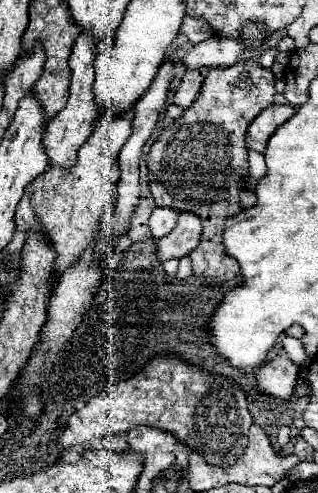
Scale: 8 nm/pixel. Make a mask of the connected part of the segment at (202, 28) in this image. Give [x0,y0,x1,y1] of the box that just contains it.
[181,16,213,44]

